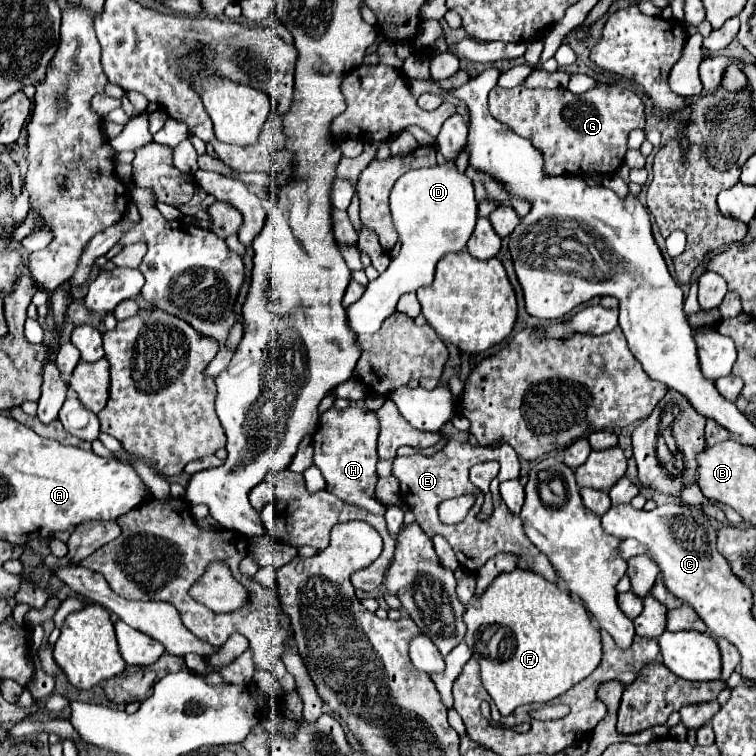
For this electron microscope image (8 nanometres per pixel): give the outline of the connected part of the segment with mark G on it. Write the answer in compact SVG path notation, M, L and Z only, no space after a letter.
M604 85L584 95L572 95L568 89L528 89L494 87L490 91L490 113L494 119L510 127L516 135L526 137L544 157L546 175L586 177L590 173L614 173L626 155L626 139L632 129L644 127L642 99L620 85Z

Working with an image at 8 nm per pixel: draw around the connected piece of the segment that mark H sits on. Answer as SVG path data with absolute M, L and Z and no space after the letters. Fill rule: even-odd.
M332 407L320 415L318 429L312 435L312 447L314 447L314 465L322 471L330 493L374 515L384 515L386 507L378 503L378 499L374 497L378 481L376 439L378 439L378 417L374 411L362 407L346 407L346 409Z

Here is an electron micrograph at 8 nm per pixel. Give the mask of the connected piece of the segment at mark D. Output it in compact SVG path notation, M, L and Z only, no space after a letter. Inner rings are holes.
M458 113L452 115L442 125L440 135L436 137L438 151L442 151L446 161L432 169L408 171L396 181L390 195L390 209L394 227L400 235L400 253L390 261L390 267L376 281L370 281L364 293L366 297L348 307L348 323L357 336L378 331L386 317L394 313L400 295L430 285L440 257L446 253L458 253L466 247L478 217L472 181L456 169L456 159L466 145L466 135L468 125L464 123L464 119ZM380 283L386 285L380 287ZM374 295L382 295L384 299L378 299Z

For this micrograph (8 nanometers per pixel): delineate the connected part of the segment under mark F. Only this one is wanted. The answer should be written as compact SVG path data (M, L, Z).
M514 569L510 573L498 575L484 595L476 599L476 605L466 609L464 621L468 625L464 643L478 659L482 667L482 683L494 699L500 715L510 715L520 705L548 703L556 699L588 677L602 659L600 631L592 625L584 605L574 601L568 591L562 591L558 585L532 571Z

